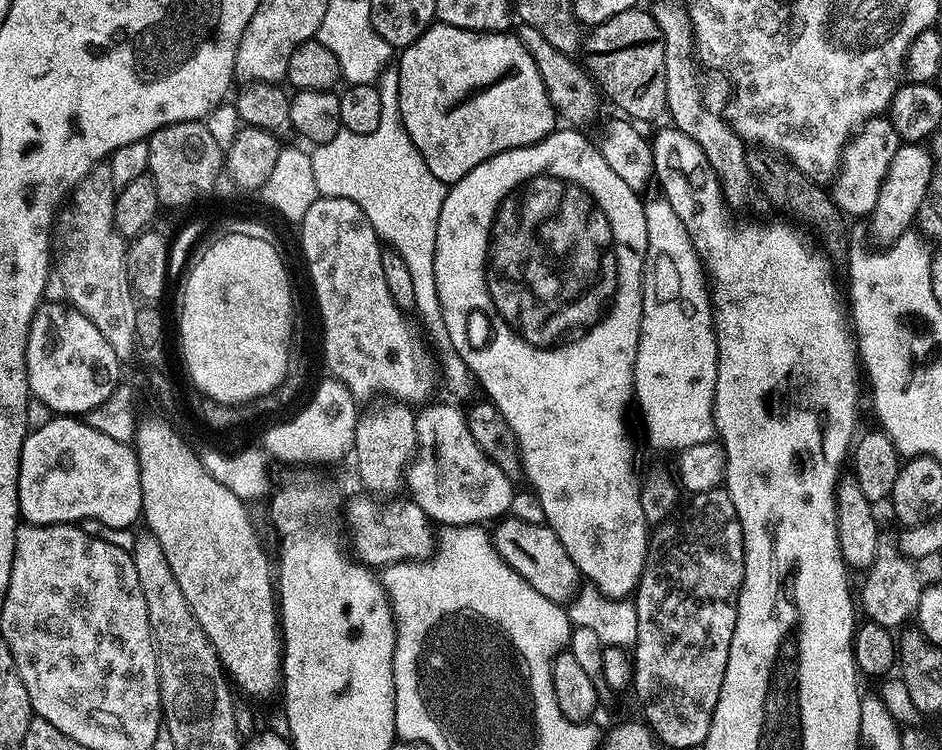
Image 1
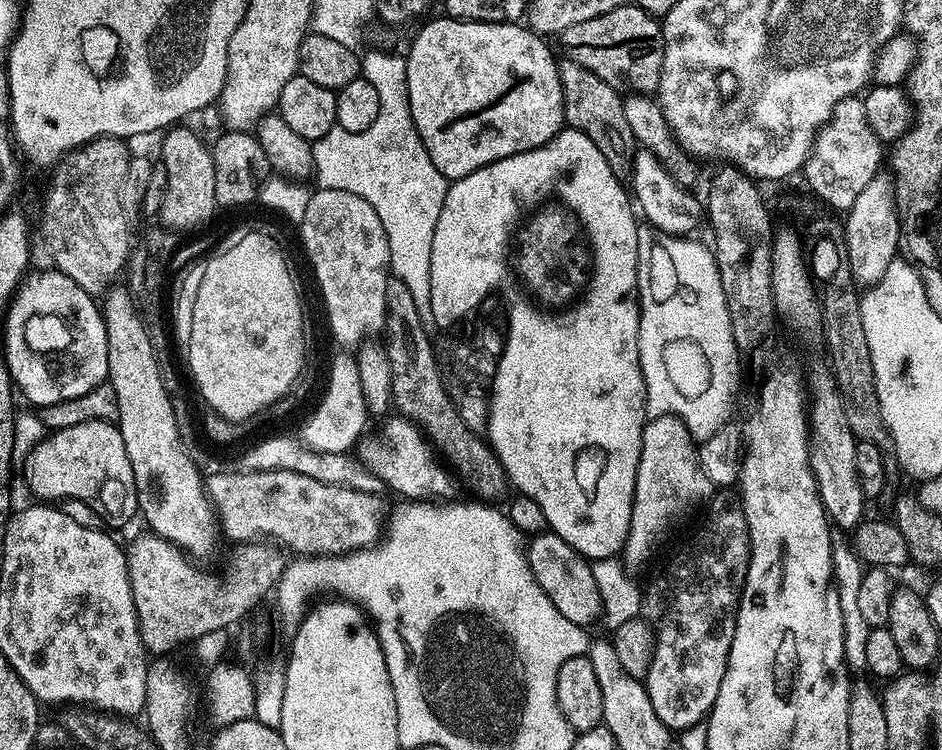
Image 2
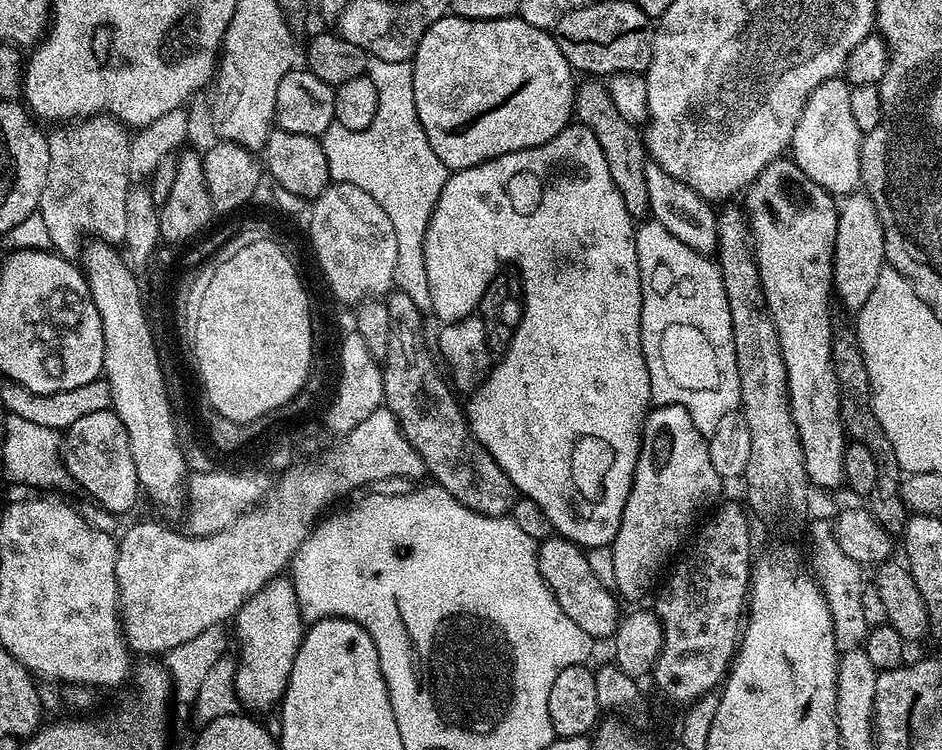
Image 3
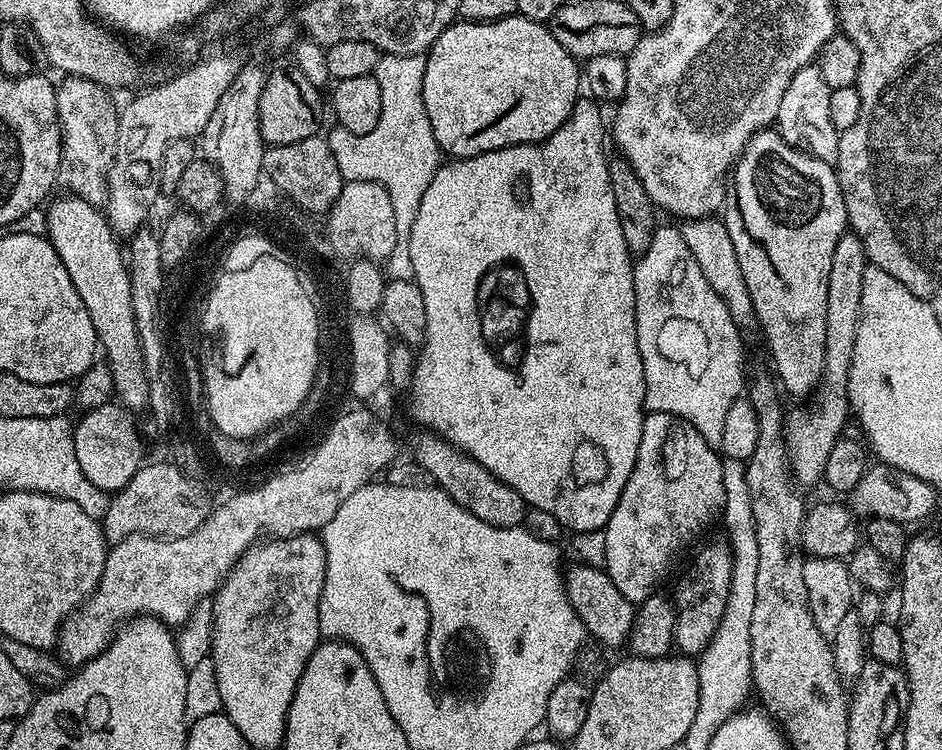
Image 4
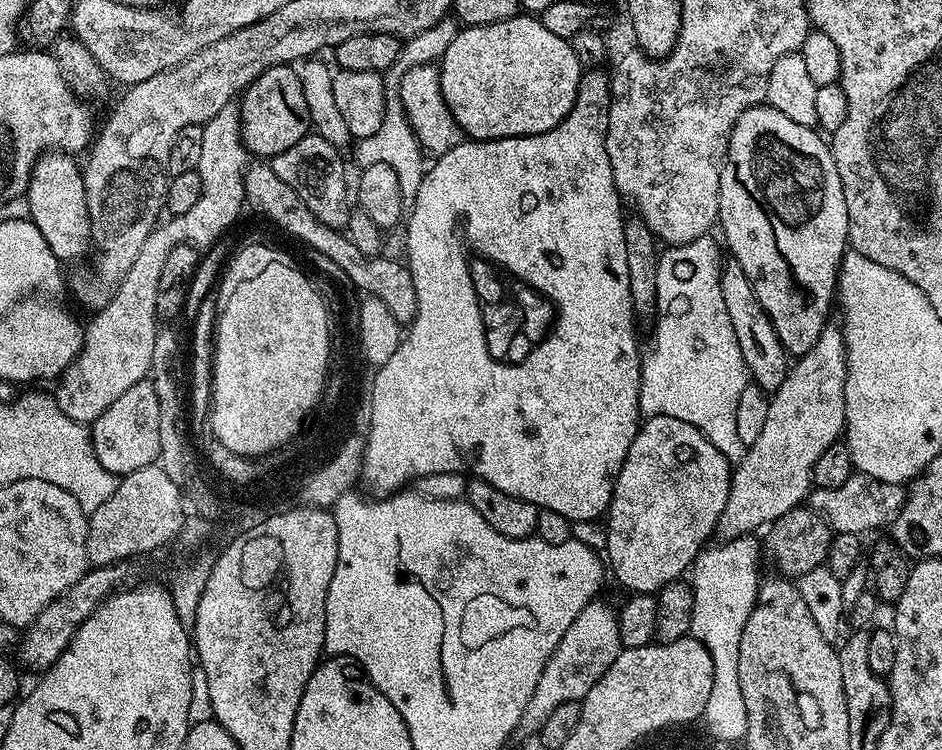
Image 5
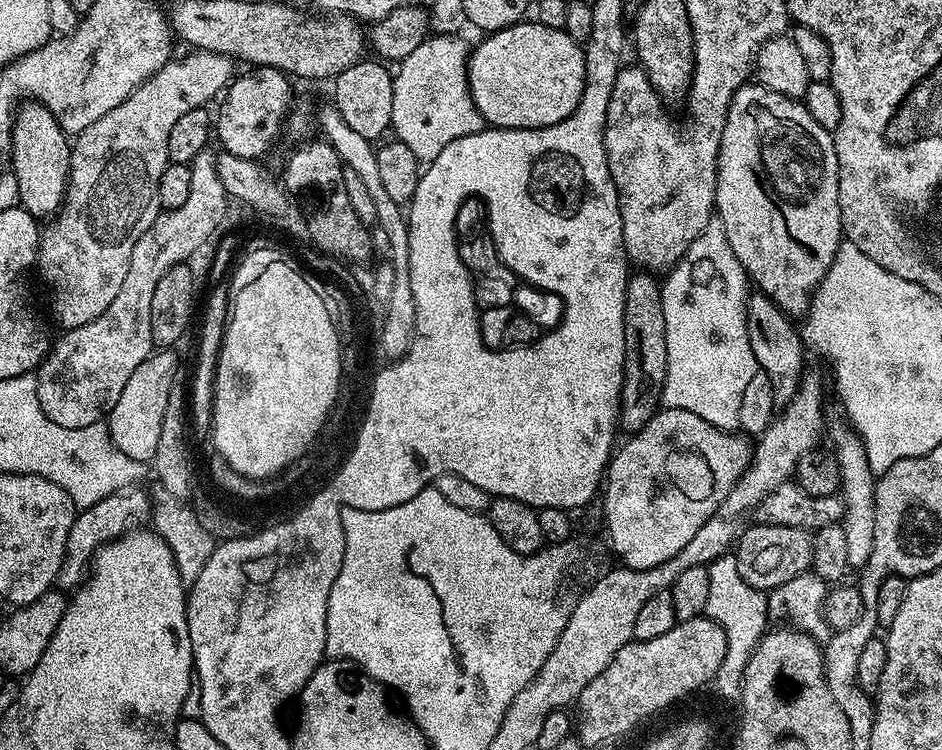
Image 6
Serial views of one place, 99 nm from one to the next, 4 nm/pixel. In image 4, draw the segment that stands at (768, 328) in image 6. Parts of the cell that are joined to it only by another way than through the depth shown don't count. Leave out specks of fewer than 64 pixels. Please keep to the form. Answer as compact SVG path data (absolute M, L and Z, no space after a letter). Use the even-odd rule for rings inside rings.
M710 215L685 220L679 225L679 230L682 238L686 238L686 246L690 246L690 254L694 254L694 262L702 266L702 275L706 277L706 282L710 282L714 294L724 300L726 310L730 310L730 318L737 328L755 329L754 302L750 302L750 290L746 290L746 278L742 278L742 266L738 266L738 254L734 254L734 242L730 242L730 230L726 230L723 219Z

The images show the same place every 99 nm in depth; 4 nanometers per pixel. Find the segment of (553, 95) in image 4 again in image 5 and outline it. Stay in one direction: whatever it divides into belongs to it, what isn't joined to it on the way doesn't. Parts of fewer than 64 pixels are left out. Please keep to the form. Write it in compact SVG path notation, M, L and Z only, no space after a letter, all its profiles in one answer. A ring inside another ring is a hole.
M517 14L502 22L461 27L439 57L440 90L445 105L461 133L474 140L497 140L511 136L533 136L556 128L570 114L580 85L582 65L571 43L546 30L532 14Z

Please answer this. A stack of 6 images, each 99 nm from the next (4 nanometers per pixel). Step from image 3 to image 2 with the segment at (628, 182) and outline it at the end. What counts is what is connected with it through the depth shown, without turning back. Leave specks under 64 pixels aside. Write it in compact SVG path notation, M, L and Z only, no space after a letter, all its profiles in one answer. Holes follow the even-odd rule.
M564 58L559 61L558 67L562 82L565 125L586 134L586 138L590 138L590 142L594 142L594 146L602 150L602 158L606 158L614 175L627 177L632 163L632 154L638 145L630 130L630 122L626 122L626 110L621 93L606 82L602 82L598 74L586 70L586 66L578 62Z

